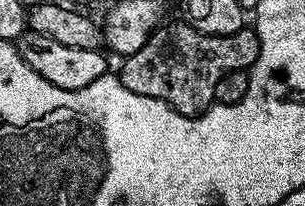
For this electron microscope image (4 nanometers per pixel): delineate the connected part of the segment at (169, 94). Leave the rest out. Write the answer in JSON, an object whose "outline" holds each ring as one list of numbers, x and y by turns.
{"outline":[[176,20,168,26,160,25,145,45,126,55,117,77,129,92,153,96,169,103,177,112,194,116,205,113,215,102,215,89,221,76,234,70,250,71,258,55,259,35,254,29,244,28,229,36,209,36,197,32,187,22]]}

